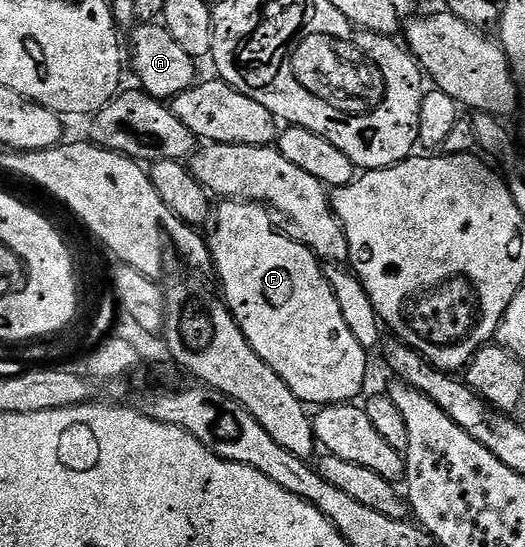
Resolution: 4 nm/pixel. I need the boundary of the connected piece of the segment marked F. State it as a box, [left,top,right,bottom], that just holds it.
[207,200,368,407]

